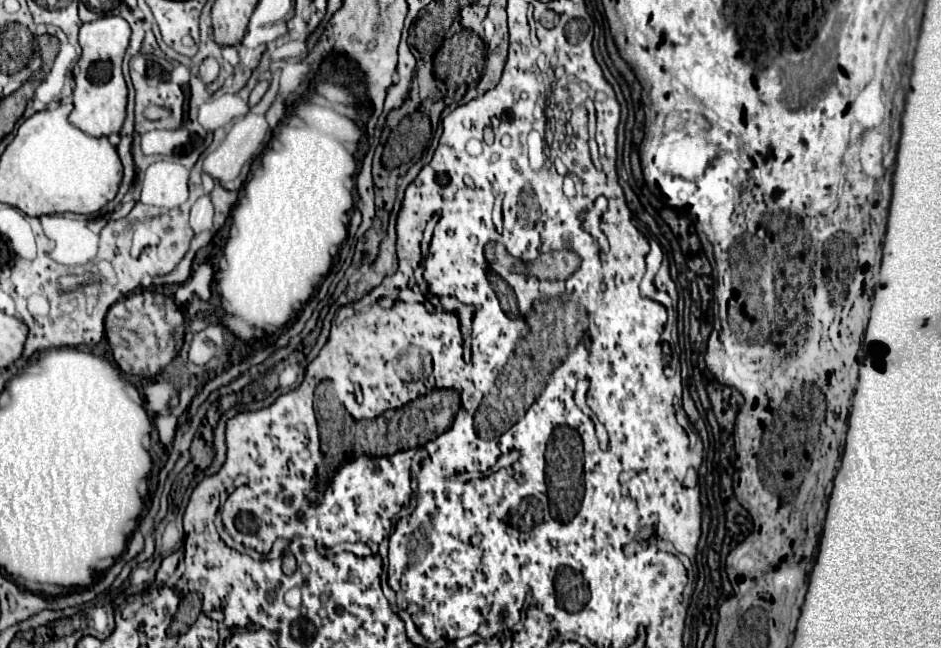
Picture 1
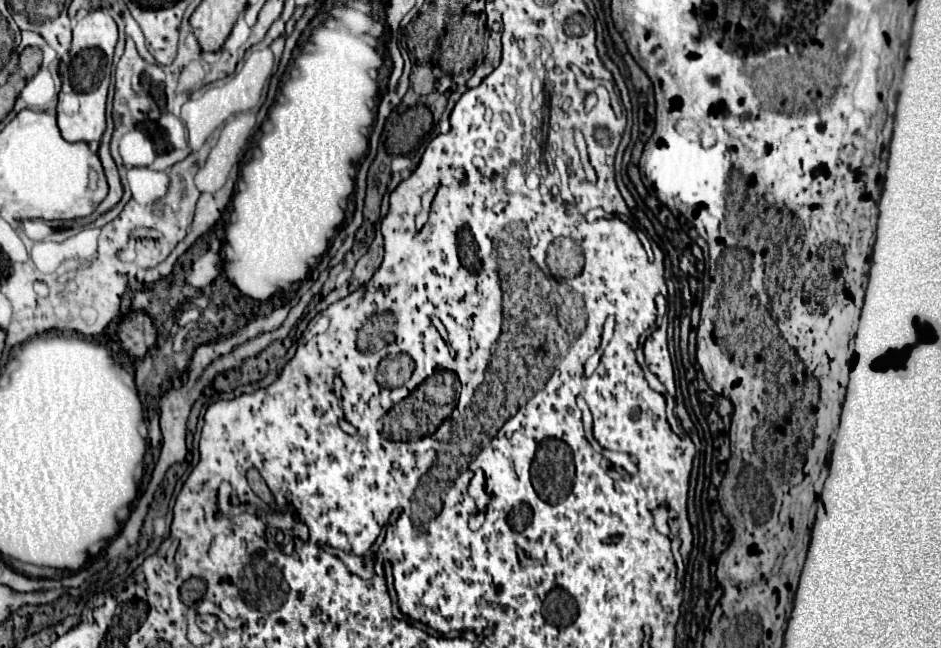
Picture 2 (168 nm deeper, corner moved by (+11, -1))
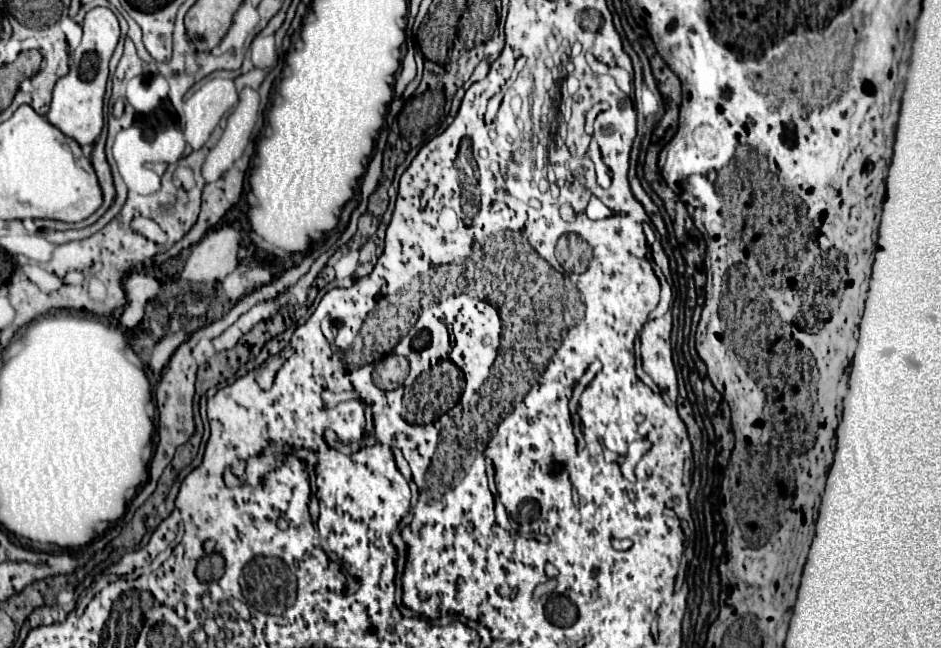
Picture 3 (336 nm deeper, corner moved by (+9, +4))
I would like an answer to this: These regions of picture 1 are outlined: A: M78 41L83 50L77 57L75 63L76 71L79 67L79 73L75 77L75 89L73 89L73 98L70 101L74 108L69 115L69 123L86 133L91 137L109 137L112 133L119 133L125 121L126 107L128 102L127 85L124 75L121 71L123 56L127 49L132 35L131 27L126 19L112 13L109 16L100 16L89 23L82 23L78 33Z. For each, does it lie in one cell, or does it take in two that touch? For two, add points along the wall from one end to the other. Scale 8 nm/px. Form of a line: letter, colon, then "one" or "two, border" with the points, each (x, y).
A: one

